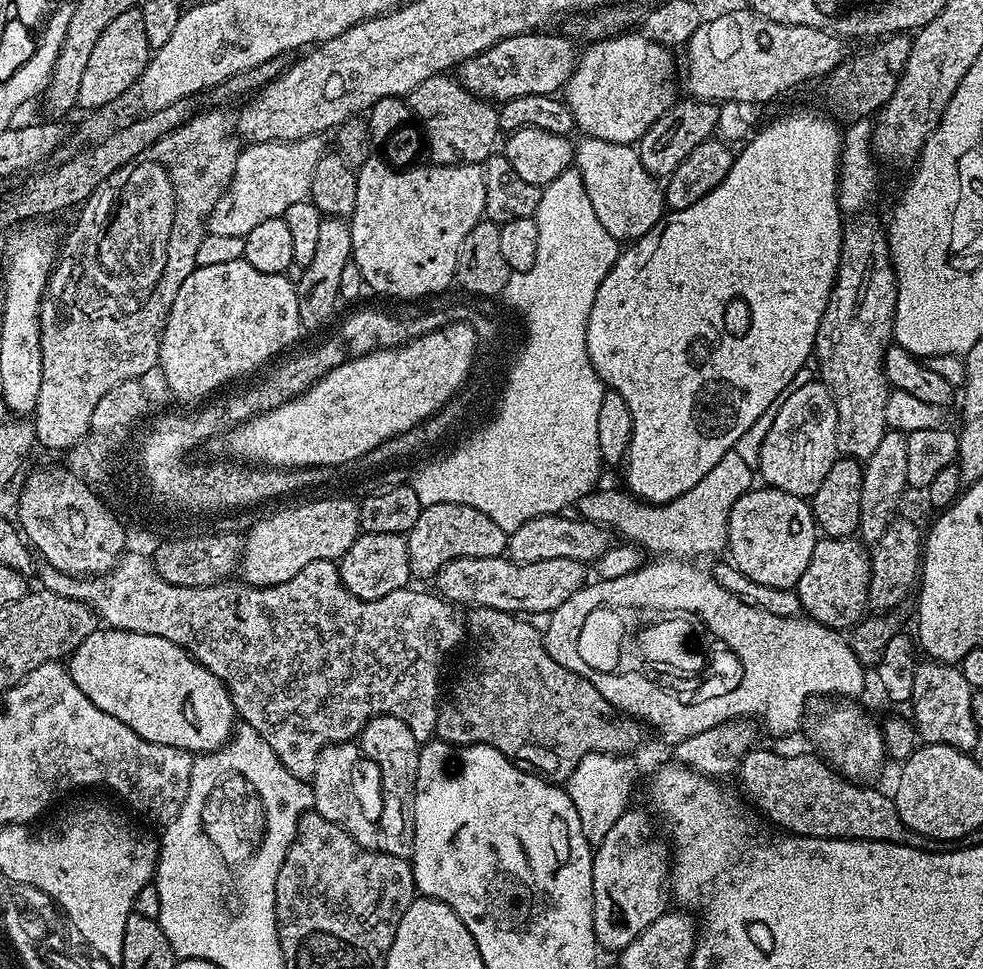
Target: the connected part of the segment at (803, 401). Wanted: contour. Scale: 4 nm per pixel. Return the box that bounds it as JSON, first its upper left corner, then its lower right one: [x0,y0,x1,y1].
[759,382,838,498]

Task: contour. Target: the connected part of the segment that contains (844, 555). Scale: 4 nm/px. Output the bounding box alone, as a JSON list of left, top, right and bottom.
[794,538,870,630]

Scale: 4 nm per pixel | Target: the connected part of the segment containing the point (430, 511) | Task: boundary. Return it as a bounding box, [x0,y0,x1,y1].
[406,502,509,581]

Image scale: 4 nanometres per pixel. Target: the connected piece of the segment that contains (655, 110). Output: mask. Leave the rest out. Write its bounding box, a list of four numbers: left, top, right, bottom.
[562,30,678,145]

